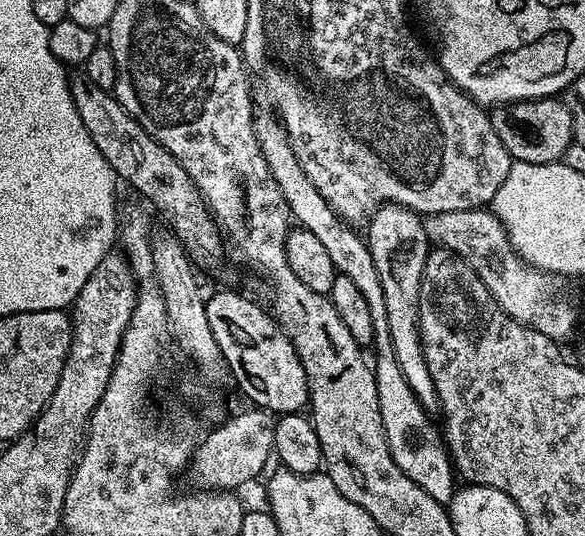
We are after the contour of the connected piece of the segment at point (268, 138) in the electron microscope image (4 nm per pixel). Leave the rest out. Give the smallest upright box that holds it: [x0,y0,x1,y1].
[253,114,457,506]

